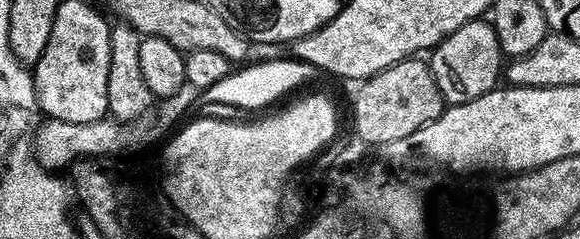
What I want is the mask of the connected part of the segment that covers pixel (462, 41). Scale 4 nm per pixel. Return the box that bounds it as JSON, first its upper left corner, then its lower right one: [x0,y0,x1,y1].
[430,18,501,105]

